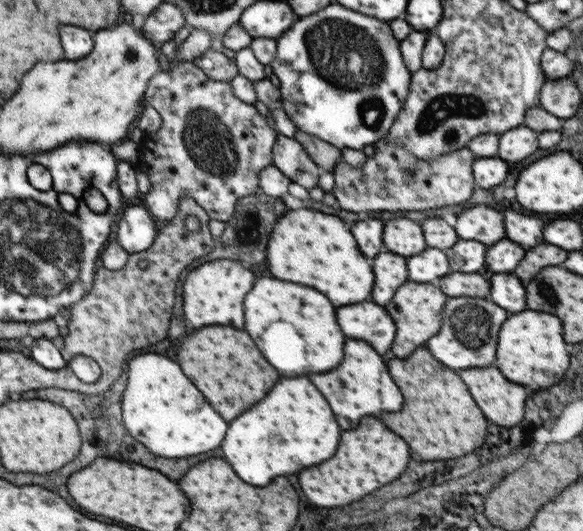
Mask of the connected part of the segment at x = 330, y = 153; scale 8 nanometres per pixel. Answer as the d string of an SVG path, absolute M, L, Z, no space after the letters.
M298 129L294 138L303 145L309 157L321 167L322 172L333 172L336 164L342 160L341 150L333 147L331 143L327 143L328 141L322 140L320 137Z

